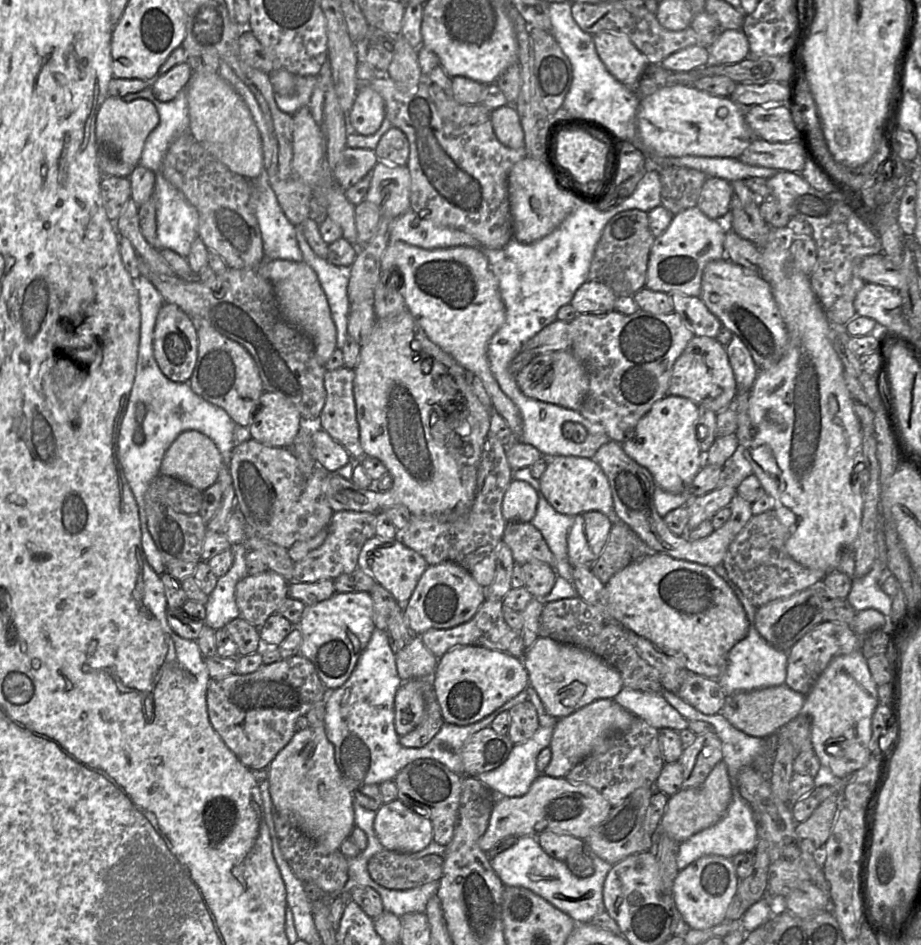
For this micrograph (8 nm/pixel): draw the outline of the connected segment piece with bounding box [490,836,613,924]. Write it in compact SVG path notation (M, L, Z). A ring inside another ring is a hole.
M533 836L518 837L513 846L492 858L490 864L505 886L526 888L570 916L577 924L589 923L595 915L605 911L603 886L613 865L598 857L585 842L584 847L594 866L594 873L587 878L575 876L566 862L545 853Z

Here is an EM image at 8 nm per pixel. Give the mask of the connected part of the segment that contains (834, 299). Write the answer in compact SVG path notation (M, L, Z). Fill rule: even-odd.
M779 171L767 179L774 198L791 218L811 225L817 246L817 262L810 282L826 316L831 323L846 325L857 316L854 300L866 284L856 274L856 263L865 256L881 254L882 244L875 231L866 223L858 210L839 193L824 194L814 189L801 173Z

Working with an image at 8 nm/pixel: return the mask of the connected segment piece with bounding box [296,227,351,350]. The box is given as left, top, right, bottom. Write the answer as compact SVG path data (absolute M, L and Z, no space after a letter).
M296 227L297 243L307 263L317 274L321 287L326 295L331 316L337 331L336 347L342 349L347 339L347 324L350 303L347 286L350 278L350 266L335 266L326 259L317 256L308 245L301 227Z

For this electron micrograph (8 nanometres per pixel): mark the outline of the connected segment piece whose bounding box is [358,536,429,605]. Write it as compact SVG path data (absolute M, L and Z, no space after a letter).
M400 538L369 539L361 549L358 569L369 573L383 588L389 591L400 605L405 605L412 596L423 573L429 567L426 560L414 550L405 546Z

